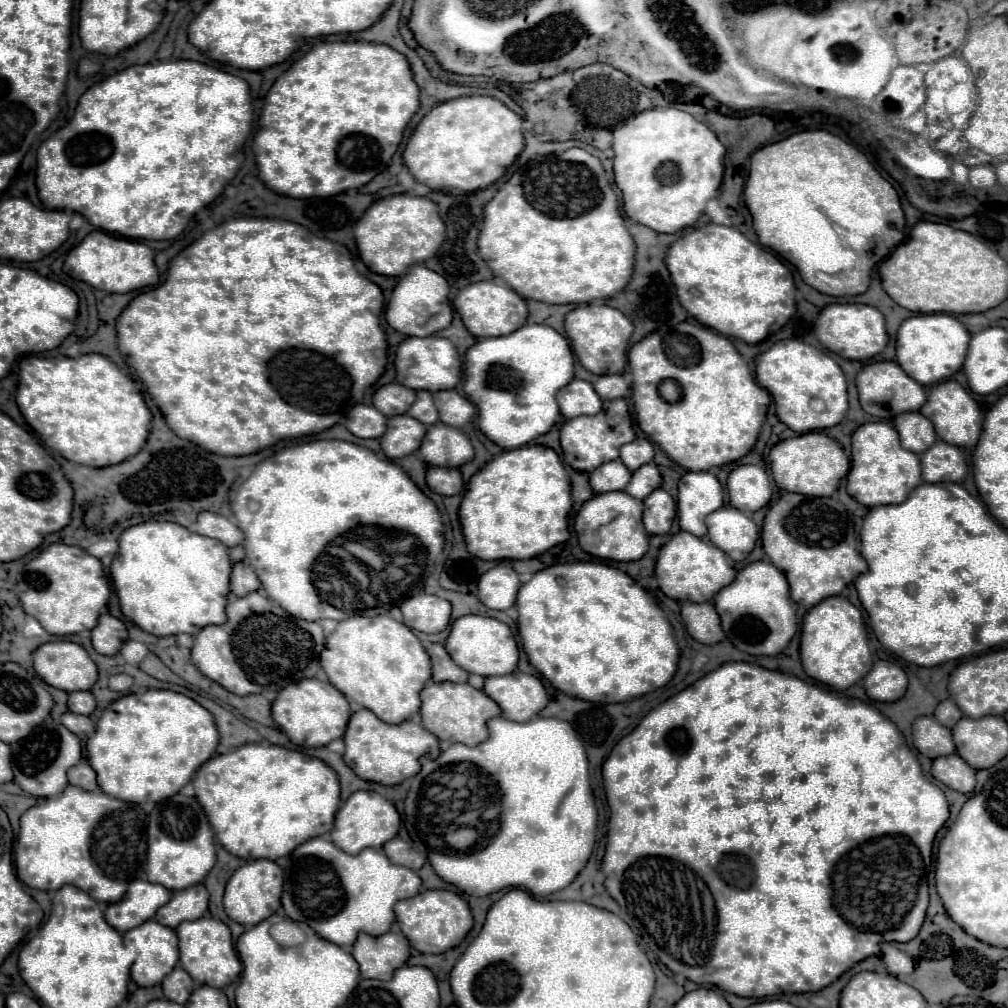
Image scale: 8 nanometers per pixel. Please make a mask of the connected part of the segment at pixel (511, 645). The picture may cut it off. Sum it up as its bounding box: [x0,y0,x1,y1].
[444,615,518,677]

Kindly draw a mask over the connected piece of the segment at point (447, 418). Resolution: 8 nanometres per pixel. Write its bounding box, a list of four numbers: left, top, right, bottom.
[434,389,476,427]

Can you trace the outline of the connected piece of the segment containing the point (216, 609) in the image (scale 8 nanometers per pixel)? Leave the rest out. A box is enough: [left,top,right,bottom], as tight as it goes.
[112,521,232,637]

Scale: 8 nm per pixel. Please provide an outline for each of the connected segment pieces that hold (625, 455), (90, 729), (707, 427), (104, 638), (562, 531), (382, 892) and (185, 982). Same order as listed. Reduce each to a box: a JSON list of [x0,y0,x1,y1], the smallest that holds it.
[[620,439,654,471],[62,713,94,737],[630,323,770,471],[92,613,128,655],[460,445,570,561],[282,837,420,947],[162,965,194,1003]]

